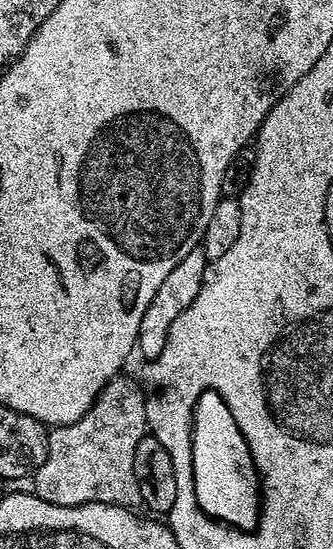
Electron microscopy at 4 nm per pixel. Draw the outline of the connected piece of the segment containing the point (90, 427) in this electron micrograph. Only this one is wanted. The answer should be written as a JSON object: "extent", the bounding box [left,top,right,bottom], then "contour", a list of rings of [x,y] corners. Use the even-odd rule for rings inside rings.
{"extent":[32,372,147,508],"contour":[[[126,372],[119,373],[103,390],[98,393],[98,398],[92,408],[80,420],[67,426],[55,426],[50,430],[48,440],[48,456],[44,464],[35,470],[32,475],[32,490],[38,497],[48,504],[57,506],[83,506],[99,502],[113,506],[138,508],[142,506],[140,484],[136,484],[136,444],[147,437],[146,424],[146,392],[137,377],[129,378]]]}

